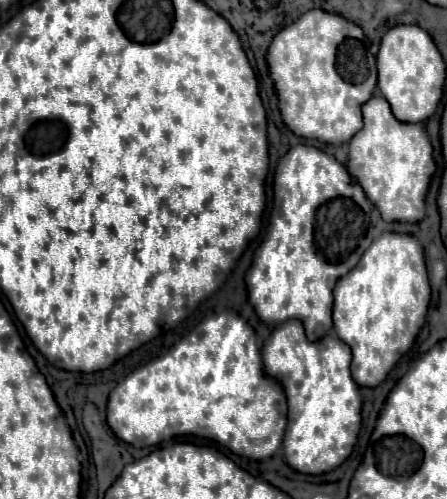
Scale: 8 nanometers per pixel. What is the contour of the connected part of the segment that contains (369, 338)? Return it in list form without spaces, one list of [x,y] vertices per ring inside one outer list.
[[[384,233],[360,257],[360,263],[336,283],[332,321],[340,341],[352,349],[352,379],[358,387],[376,387],[412,347],[424,325],[430,285],[420,243],[412,235]]]

